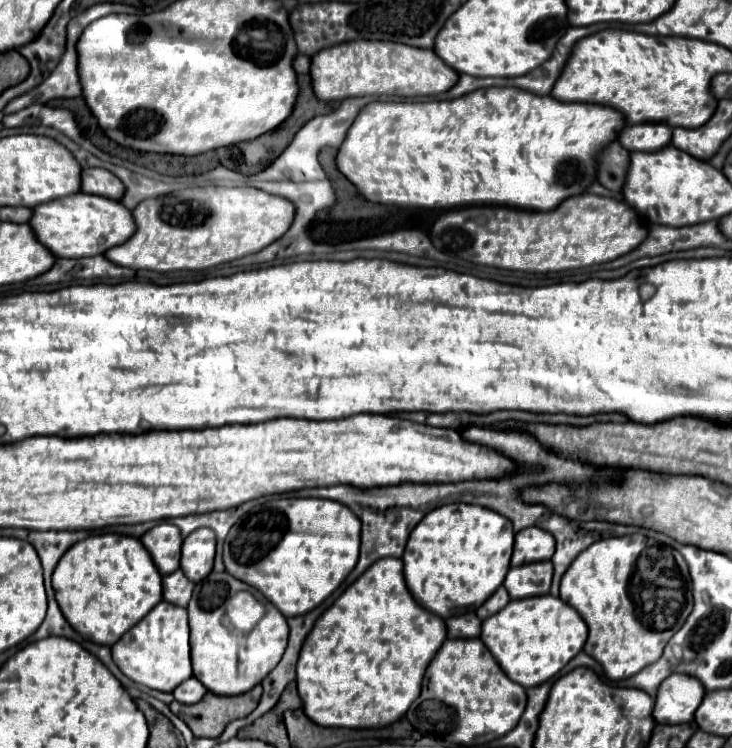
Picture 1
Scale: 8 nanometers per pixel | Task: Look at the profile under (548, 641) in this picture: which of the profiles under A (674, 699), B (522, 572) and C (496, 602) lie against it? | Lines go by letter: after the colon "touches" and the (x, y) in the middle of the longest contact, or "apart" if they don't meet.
A: apart
B: touches (529, 596)
C: touches (497, 611)

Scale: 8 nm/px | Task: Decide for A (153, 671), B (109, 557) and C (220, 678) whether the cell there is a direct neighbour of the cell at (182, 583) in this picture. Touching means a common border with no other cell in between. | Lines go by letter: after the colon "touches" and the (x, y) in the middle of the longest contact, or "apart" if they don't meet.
A: touches (174, 604)
B: touches (162, 587)
C: touches (191, 595)

